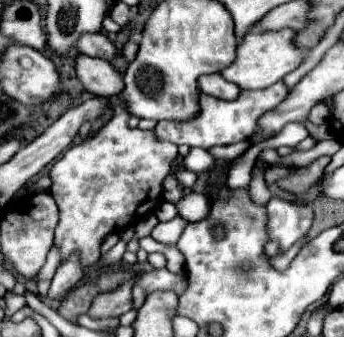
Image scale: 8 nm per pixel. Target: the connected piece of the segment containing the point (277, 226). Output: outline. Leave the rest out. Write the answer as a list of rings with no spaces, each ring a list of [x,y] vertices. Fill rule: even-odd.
[[[281,198],[267,202],[267,234],[279,244],[279,254],[287,252],[295,242],[307,236],[313,224],[313,210]]]

